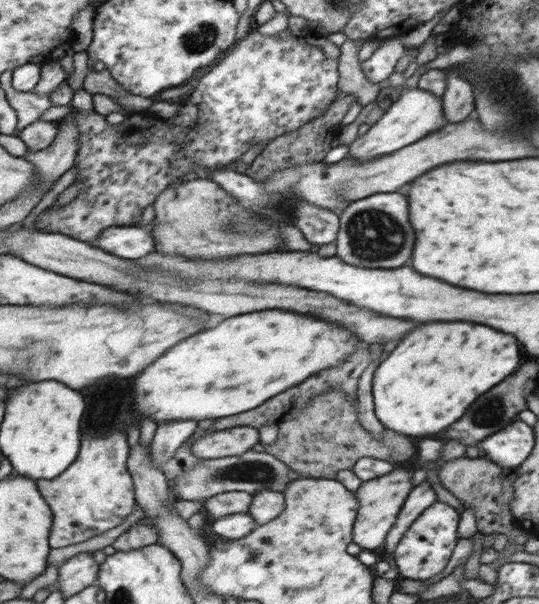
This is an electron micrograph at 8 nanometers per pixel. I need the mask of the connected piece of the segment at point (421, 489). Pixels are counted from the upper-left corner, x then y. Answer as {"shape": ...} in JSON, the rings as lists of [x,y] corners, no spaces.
{"shape":[[[425,480],[413,487],[407,502],[404,503],[396,525],[389,531],[387,542],[384,543],[385,552],[389,552],[389,554],[394,552],[397,543],[406,533],[406,530],[435,501],[437,501],[437,495],[435,495],[435,490],[431,487],[429,481]]]}

